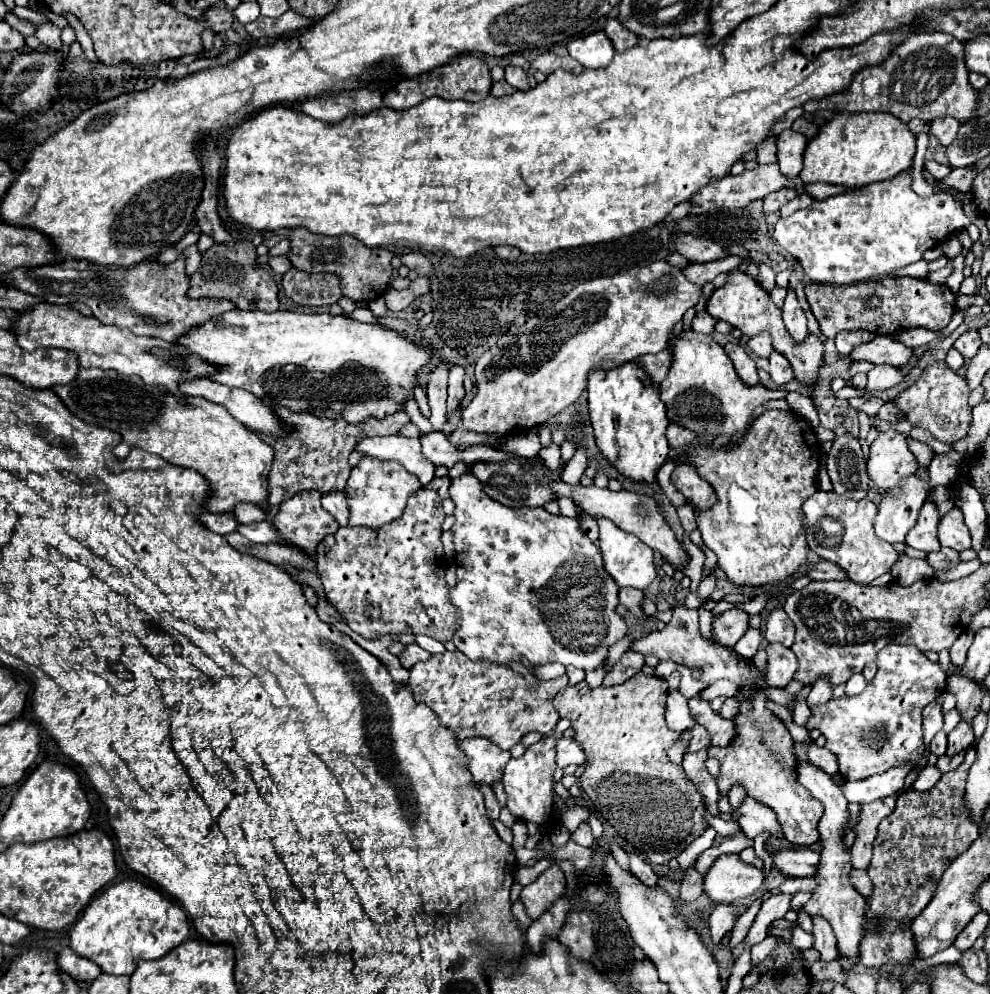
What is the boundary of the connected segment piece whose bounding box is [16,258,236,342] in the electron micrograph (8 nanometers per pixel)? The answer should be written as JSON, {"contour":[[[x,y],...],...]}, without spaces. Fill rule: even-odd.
{"contour":[[[182,258],[172,264],[146,260],[130,268],[104,266],[98,270],[42,266],[40,270],[28,270],[28,274],[16,274],[16,288],[40,296],[50,304],[64,306],[74,300],[82,302],[90,306],[92,314],[104,324],[128,328],[138,336],[154,336],[166,342],[176,342],[192,328],[198,328],[224,312],[236,310],[236,304],[226,298],[190,298],[190,276],[186,274]]]}

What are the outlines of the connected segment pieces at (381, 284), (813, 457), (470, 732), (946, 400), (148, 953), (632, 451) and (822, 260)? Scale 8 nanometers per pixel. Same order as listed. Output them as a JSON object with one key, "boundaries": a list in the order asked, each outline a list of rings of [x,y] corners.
{"boundaries":[[[[296,228],[290,234],[290,252],[286,254],[294,268],[304,272],[334,272],[340,276],[342,294],[354,302],[370,302],[384,296],[390,276],[394,252],[388,248],[368,248],[352,236],[320,236],[306,228]]],[[[766,410],[754,420],[744,442],[736,448],[722,446],[712,450],[710,446],[704,446],[690,450],[690,464],[698,468],[698,474],[706,478],[718,494],[714,508],[708,512],[696,512],[698,530],[702,532],[704,544],[718,556],[718,566],[734,586],[758,588],[764,584],[784,582],[808,562],[810,546],[806,542],[806,516],[802,504],[818,490],[816,474],[820,452],[820,442],[812,426],[790,410]]],[[[444,652],[432,654],[428,660],[420,660],[410,668],[408,688],[416,702],[430,706],[440,722],[456,734],[458,740],[482,736],[492,740],[502,750],[510,750],[528,732],[550,734],[560,720],[552,698],[568,684],[568,676],[542,682],[540,686],[528,686],[522,674],[502,668],[484,666],[484,662],[472,662],[464,654]]],[[[934,360],[922,370],[918,380],[910,388],[894,398],[894,406],[906,414],[906,420],[914,428],[930,432],[940,442],[956,444],[968,434],[972,424],[972,408],[968,406],[968,396],[970,386],[966,378],[952,372],[944,360]]],[[[124,880],[106,888],[70,928],[70,948],[96,964],[106,974],[132,974],[136,960],[154,960],[168,954],[188,938],[188,916],[170,896],[140,880]]],[[[626,362],[610,370],[594,368],[588,376],[588,410],[596,444],[610,464],[638,482],[654,482],[656,470],[668,458],[666,406],[642,366]]],[[[902,172],[884,182],[874,182],[858,190],[848,190],[826,200],[814,200],[812,206],[796,210],[788,218],[780,218],[774,226],[772,238],[802,264],[804,272],[814,282],[846,286],[880,276],[890,276],[892,272],[922,260],[922,254],[928,248],[934,248],[938,242],[966,228],[968,224],[970,218],[952,196],[940,192],[922,198],[912,190],[912,172]]]]}

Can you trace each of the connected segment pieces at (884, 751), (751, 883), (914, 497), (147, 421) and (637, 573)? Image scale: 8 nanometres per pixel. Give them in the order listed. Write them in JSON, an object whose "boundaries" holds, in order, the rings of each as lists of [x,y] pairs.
{"boundaries":[[[[888,644],[878,654],[878,672],[874,680],[864,688],[858,696],[842,696],[838,700],[830,700],[824,706],[812,708],[812,716],[806,724],[808,730],[818,728],[826,736],[826,748],[838,756],[840,774],[846,780],[864,780],[874,774],[884,774],[890,768],[914,764],[918,766],[924,756],[924,742],[922,742],[922,710],[926,704],[936,700],[946,688],[946,674],[940,670],[938,664],[930,662],[924,652],[916,650],[916,646],[900,646]]],[[[724,854],[704,876],[704,892],[714,902],[734,902],[752,896],[764,880],[764,872],[756,866],[744,864],[738,854]]],[[[908,476],[896,494],[884,494],[874,522],[876,536],[890,544],[904,542],[918,520],[918,510],[928,496],[928,486],[932,486],[932,482],[920,482],[916,476]]],[[[82,368],[76,382],[58,386],[54,392],[80,420],[120,432],[122,442],[114,450],[118,458],[124,458],[132,446],[138,446],[170,464],[200,472],[212,486],[210,512],[232,512],[242,502],[262,510],[270,508],[264,472],[272,468],[274,450],[224,406],[202,398],[180,398],[162,386],[142,384],[136,376],[122,376],[100,368]]],[[[600,518],[598,526],[600,526],[598,546],[602,550],[604,570],[614,578],[614,582],[620,588],[632,586],[632,588],[638,588],[638,590],[646,590],[656,578],[656,566],[654,566],[654,560],[652,560],[652,550],[644,542],[640,542],[640,538],[620,530],[614,522],[610,522],[606,518]]]]}

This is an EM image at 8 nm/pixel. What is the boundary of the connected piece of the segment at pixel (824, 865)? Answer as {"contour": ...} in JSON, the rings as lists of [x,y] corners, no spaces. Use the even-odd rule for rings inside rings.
{"contour":[[[808,762],[800,764],[798,778],[800,778],[800,784],[806,786],[812,792],[812,796],[824,804],[824,816],[820,818],[820,824],[818,824],[820,842],[822,842],[822,852],[820,852],[822,862],[820,862],[820,870],[816,874],[818,886],[802,910],[808,916],[822,916],[824,920],[828,920],[838,938],[838,952],[852,958],[854,962],[858,962],[858,944],[860,944],[860,938],[864,932],[866,900],[860,898],[860,894],[854,890],[854,886],[848,880],[848,874],[852,870],[852,864],[850,864],[852,854],[850,854],[850,848],[844,844],[844,828],[848,826],[848,820],[850,820],[848,802],[842,798],[840,786],[836,786],[828,774],[824,774],[820,768],[816,768]]]}

